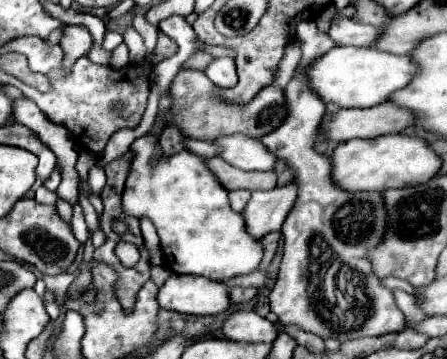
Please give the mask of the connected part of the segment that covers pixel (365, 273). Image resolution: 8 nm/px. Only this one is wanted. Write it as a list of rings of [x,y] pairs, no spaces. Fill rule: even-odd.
[[[303,20],[297,24],[297,38],[301,40],[301,62],[285,86],[285,96],[287,96],[287,108],[289,116],[287,120],[271,134],[263,136],[261,142],[273,150],[281,160],[289,162],[295,170],[295,180],[299,184],[299,196],[295,200],[293,210],[289,212],[289,218],[283,224],[283,240],[285,240],[285,252],[281,260],[281,270],[275,282],[275,288],[269,294],[271,300],[271,312],[279,316],[279,322],[283,326],[297,326],[305,332],[313,332],[317,336],[325,338],[335,338],[339,342],[363,338],[363,336],[383,336],[389,332],[401,332],[405,328],[405,316],[395,304],[393,292],[387,290],[381,280],[373,274],[373,266],[367,258],[367,252],[381,242],[387,226],[387,210],[385,202],[381,198],[383,192],[349,192],[341,190],[333,182],[333,170],[331,170],[331,158],[321,156],[313,150],[315,144],[315,134],[319,128],[319,122],[323,120],[325,114],[325,102],[313,94],[313,88],[309,86],[307,80],[307,70],[305,66],[311,66],[321,54],[337,46],[327,32],[321,32],[315,24],[315,20]]]

